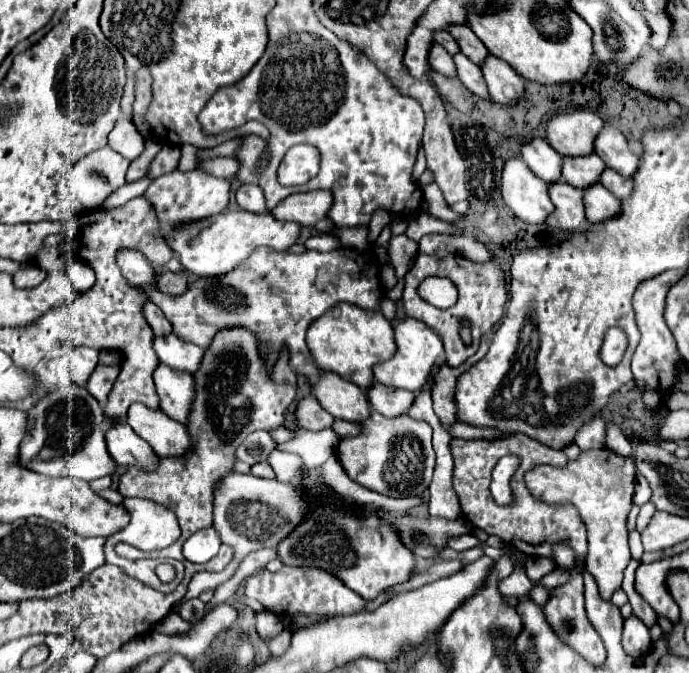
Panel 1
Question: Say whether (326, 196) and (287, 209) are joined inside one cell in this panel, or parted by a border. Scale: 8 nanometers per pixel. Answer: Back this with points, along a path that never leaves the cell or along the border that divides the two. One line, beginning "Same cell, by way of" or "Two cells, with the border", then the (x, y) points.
Same cell, by way of (305, 206)

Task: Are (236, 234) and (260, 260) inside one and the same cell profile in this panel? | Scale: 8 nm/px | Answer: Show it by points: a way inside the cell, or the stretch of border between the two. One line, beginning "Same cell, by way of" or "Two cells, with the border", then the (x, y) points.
Two cells, with the border (202, 278), (213, 278), (217, 275), (233, 272), (260, 246), (269, 246), (275, 251), (289, 250)

